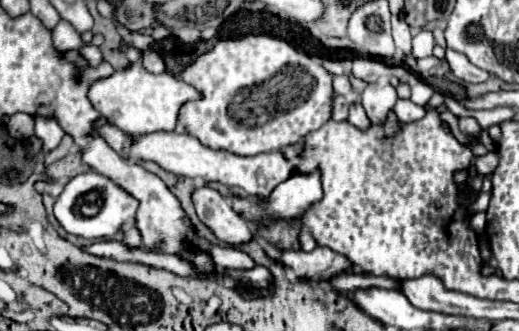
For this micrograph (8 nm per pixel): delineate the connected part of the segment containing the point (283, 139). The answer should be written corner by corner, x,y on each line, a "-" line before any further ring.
270,34
220,40
178,76
204,94
202,100
188,102
180,110
180,128
210,148
240,156
296,144
330,120
332,74
324,70
322,62

